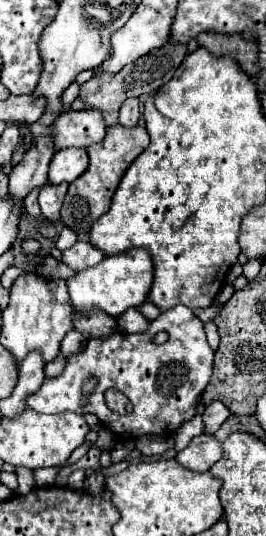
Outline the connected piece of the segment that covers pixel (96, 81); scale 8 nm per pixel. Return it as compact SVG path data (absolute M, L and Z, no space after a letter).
M169 40L163 48L153 50L151 54L147 54L145 58L139 58L137 64L129 64L125 66L119 74L111 76L111 74L101 74L101 76L93 76L89 82L81 84L79 90L79 100L85 102L85 110L89 108L97 108L103 114L103 120L107 122L107 126L115 126L117 124L117 112L119 106L127 100L127 98L137 98L141 94L151 94L157 88L161 88L179 68L179 64L183 62L187 54L187 46L185 44L175 44L173 40Z

